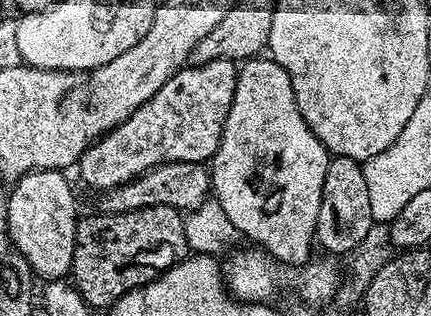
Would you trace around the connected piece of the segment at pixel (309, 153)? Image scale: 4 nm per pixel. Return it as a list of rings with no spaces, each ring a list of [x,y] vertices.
[[[256,57],[246,60],[239,67],[237,93],[233,93],[233,105],[229,105],[229,117],[225,121],[221,145],[217,149],[215,158],[210,160],[209,163],[211,189],[214,198],[219,201],[221,209],[225,211],[226,216],[229,217],[229,221],[236,227],[238,234],[243,239],[244,237],[252,239],[255,242],[252,244],[256,248],[266,251],[268,255],[272,255],[280,264],[302,264],[312,254],[312,252],[310,253],[311,246],[314,248],[317,243],[315,237],[315,230],[317,229],[317,209],[321,209],[321,189],[325,185],[328,158],[329,152],[327,148],[321,145],[321,141],[315,136],[313,129],[309,129],[309,125],[305,125],[305,117],[301,117],[301,109],[297,109],[297,97],[293,97],[293,85],[289,81],[289,73],[285,73],[285,69],[281,69],[281,65],[277,65],[274,59],[270,57]]]

